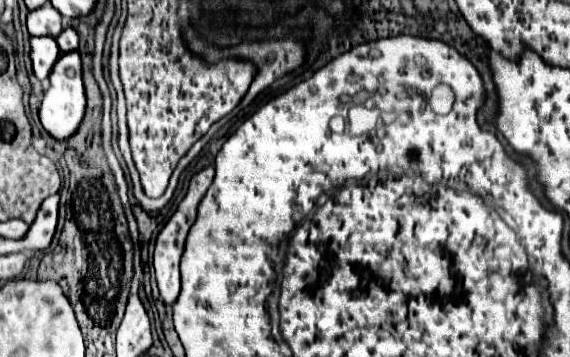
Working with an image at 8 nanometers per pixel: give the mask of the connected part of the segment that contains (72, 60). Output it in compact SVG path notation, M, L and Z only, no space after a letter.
M79 51L71 53L61 53L59 61L53 65L51 75L49 75L49 89L45 89L41 109L39 109L39 119L49 135L55 139L67 139L73 135L83 121L85 115L85 87L81 79L81 57Z

